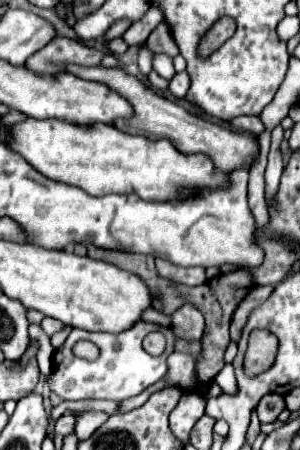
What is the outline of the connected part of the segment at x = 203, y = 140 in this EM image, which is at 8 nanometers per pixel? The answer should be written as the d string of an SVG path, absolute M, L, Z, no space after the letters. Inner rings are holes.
M66 64L66 72L78 76L78 78L84 78L84 80L104 82L112 90L118 90L132 104L132 108L134 108L132 118L130 120L114 120L114 124L112 124L114 128L128 132L128 134L140 134L150 140L162 140L162 138L170 140L174 144L174 148L178 148L178 152L182 152L182 154L210 156L210 160L214 160L214 164L218 164L218 168L222 168L222 172L226 172L226 174L230 174L238 168L254 166L254 160L258 156L258 138L256 136L232 130L224 124L214 124L210 120L204 120L204 118L188 112L174 100L160 96L156 90L148 88L144 82L126 74L120 68L106 68L106 66L78 68L78 64Z

